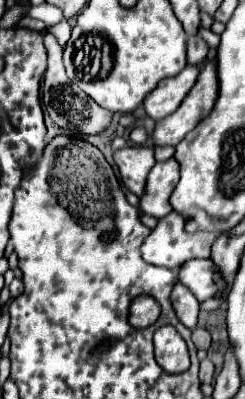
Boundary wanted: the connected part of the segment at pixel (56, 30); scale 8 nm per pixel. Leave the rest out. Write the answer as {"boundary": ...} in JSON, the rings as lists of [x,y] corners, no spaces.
{"boundary":[[[63,18],[59,24],[55,24],[55,26],[47,28],[47,32],[51,32],[53,36],[57,36],[59,44],[61,44],[61,46],[65,46],[65,44],[67,44],[67,40],[69,40],[69,36],[71,36],[71,26],[69,26],[69,20],[67,20],[67,18]]]}

